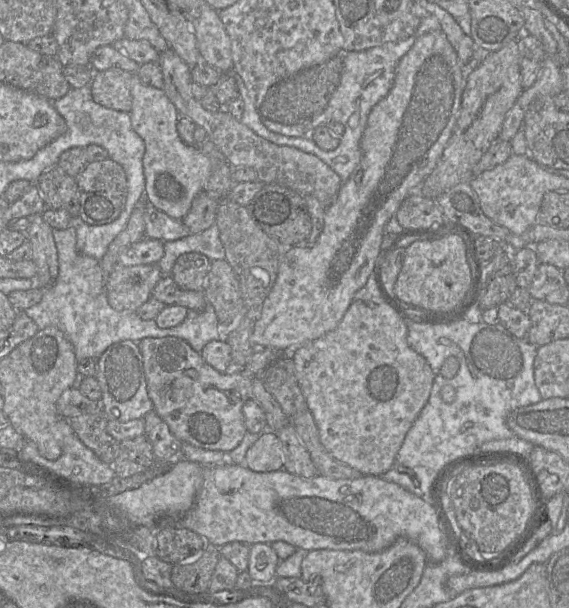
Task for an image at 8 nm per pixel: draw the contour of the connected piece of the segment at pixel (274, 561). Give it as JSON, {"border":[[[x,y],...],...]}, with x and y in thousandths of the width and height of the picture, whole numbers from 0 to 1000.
{"border":[[[450,893],[439,898],[434,941],[446,959],[476,959],[485,949],[490,924],[473,895]]]}

